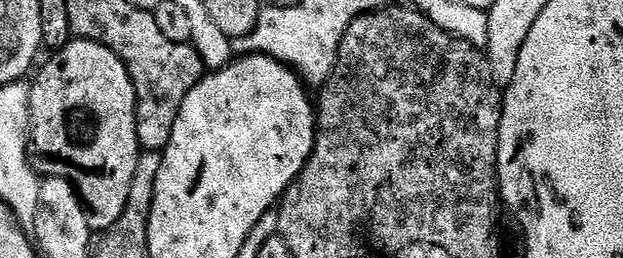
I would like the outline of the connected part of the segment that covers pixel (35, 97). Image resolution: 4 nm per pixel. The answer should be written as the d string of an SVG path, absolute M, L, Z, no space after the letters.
M73 38L69 40L65 48L53 51L52 56L40 68L40 73L36 76L36 81L31 81L30 87L30 144L44 160L53 160L56 165L50 170L52 176L60 176L64 180L69 180L73 188L76 189L85 209L90 213L88 225L93 230L105 230L112 224L118 222L118 218L123 214L124 207L127 206L127 196L134 192L132 179L136 176L136 168L140 164L142 147L139 142L139 135L136 132L136 105L137 94L135 86L132 84L131 76L123 61L119 59L106 45L97 41Z

